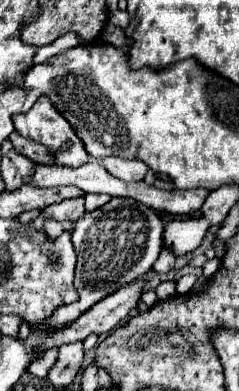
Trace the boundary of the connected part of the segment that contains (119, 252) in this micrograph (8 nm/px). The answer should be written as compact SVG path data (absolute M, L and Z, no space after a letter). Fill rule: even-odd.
M116 197L110 199L110 203L106 203L98 211L82 215L76 221L76 229L72 233L72 243L78 257L74 285L78 289L80 299L72 305L62 305L60 309L56 309L48 317L48 323L36 327L36 331L60 329L76 321L94 303L118 291L126 283L132 283L136 277L148 273L152 269L152 263L160 255L160 235L162 235L162 219L156 215L156 211L132 199Z

